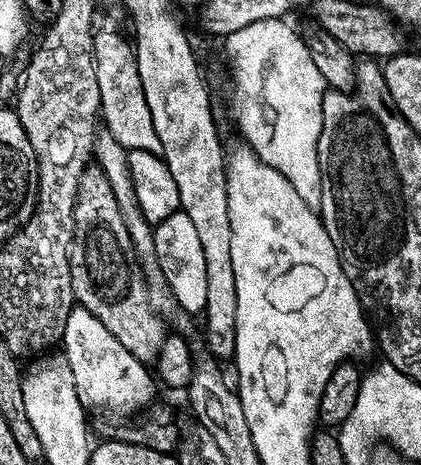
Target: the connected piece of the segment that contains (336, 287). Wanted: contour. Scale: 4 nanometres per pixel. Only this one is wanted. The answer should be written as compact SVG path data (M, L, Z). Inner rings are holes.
M242 146L238 152L228 153L227 175L233 255L231 266L235 270L236 312L241 315L241 333L235 337L235 360L245 360L245 364L253 364L253 356L261 356L261 364L265 364L265 348L269 348L269 356L277 356L277 364L281 364L281 360L285 360L285 364L297 364L297 376L289 380L289 388L297 388L301 396L293 392L289 400L277 400L277 408L269 404L273 420L281 416L281 404L285 404L285 412L289 412L289 416L305 416L305 412L319 412L313 400L305 396L305 388L309 388L309 392L317 392L317 388L313 388L313 380L317 380L317 384L326 384L329 381L329 373L338 364L353 358L360 350L361 343L369 336L370 321L363 311L358 289L347 275L346 269L345 272L341 269L343 256L335 240L329 237L332 236L330 229L325 227L320 215L311 205L299 198L299 194L293 189L293 183L279 169L272 168L252 148ZM301 332L309 332L309 336L301 340ZM277 336L285 336L285 340L281 340L281 348L273 344Z

